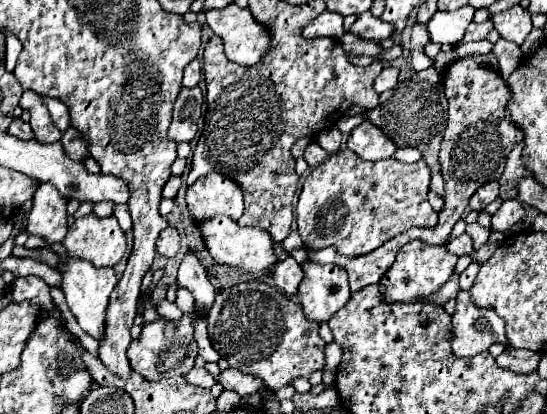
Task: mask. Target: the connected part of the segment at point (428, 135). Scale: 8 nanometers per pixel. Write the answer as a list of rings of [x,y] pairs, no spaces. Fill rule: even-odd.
[[[430,67],[424,71],[414,73],[408,79],[408,87],[396,87],[392,91],[386,91],[380,95],[380,105],[368,111],[368,119],[380,127],[398,147],[416,147],[422,151],[422,159],[432,169],[432,183],[430,189],[444,197],[444,179],[440,173],[440,141],[448,123],[448,101],[444,97],[444,85],[442,85],[444,73]]]

